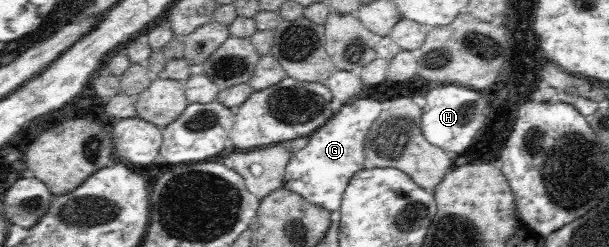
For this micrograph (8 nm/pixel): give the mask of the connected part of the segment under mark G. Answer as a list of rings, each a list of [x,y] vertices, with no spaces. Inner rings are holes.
[[[357,98],[346,105],[336,106],[334,114],[310,135],[306,146],[291,152],[283,172],[283,187],[310,205],[320,206],[337,217],[348,184],[369,163],[364,148],[371,124],[382,112],[381,103]]]

